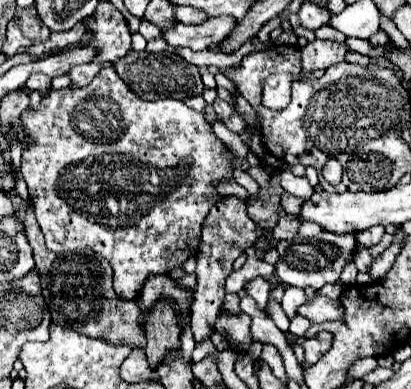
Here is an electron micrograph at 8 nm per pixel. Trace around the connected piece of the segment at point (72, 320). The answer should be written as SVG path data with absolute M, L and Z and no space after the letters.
M32 206L24 216L26 238L34 250L36 272L40 278L40 288L44 302L50 308L54 324L76 330L88 338L98 338L112 346L128 346L130 350L144 350L146 336L140 324L140 308L134 302L120 300L112 288L112 266L102 256L92 250L78 250L72 254L54 254L46 248L44 236L34 220Z

